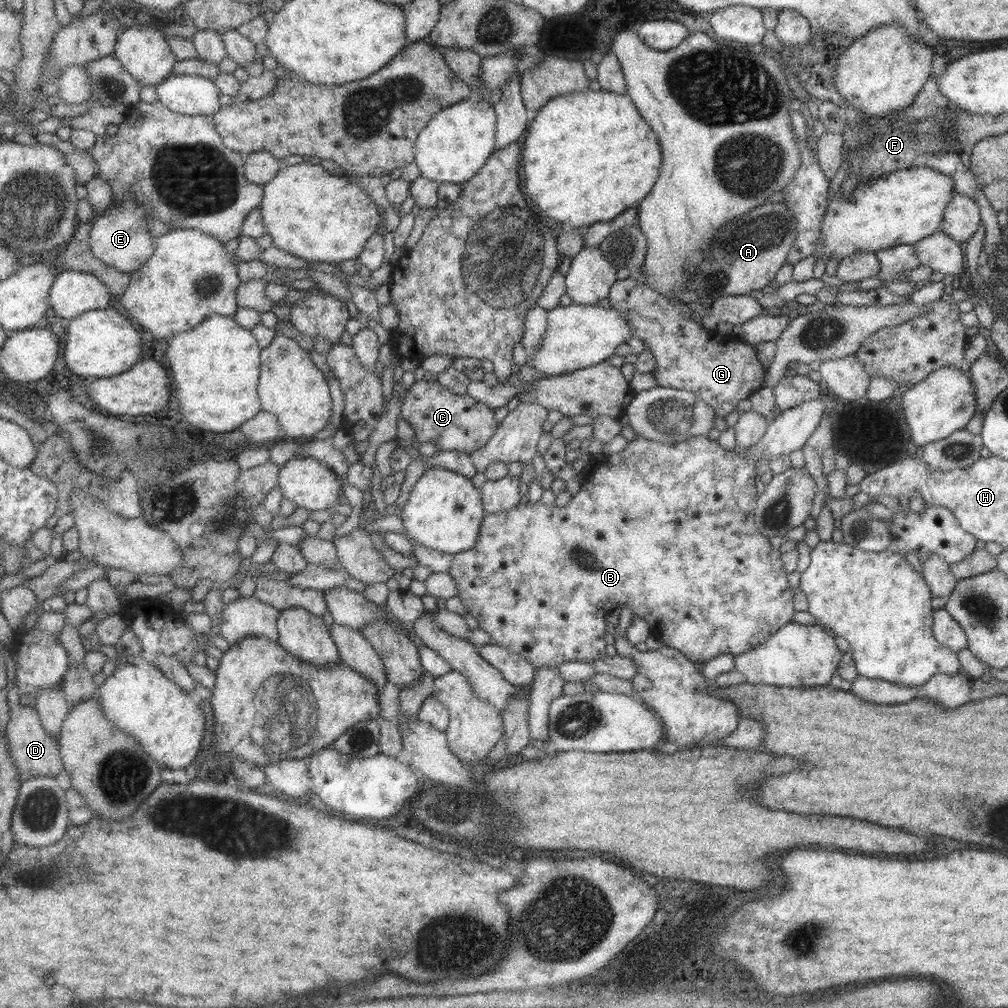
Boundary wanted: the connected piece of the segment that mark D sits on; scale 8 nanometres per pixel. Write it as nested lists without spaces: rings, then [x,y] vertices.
[[[13,704],[11,708],[11,722],[8,721],[6,731],[9,740],[11,754],[22,772],[22,781],[41,776],[58,776],[66,769],[59,737],[54,737],[45,730],[42,718],[36,707]]]

